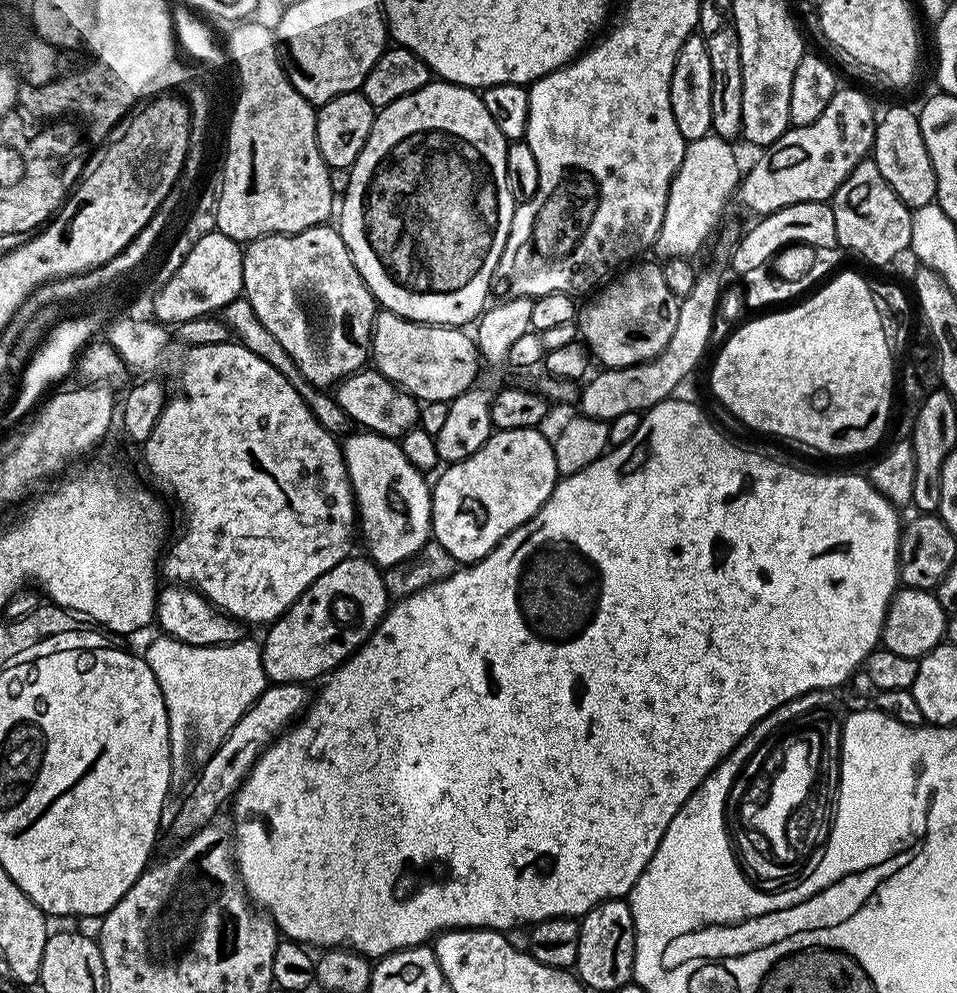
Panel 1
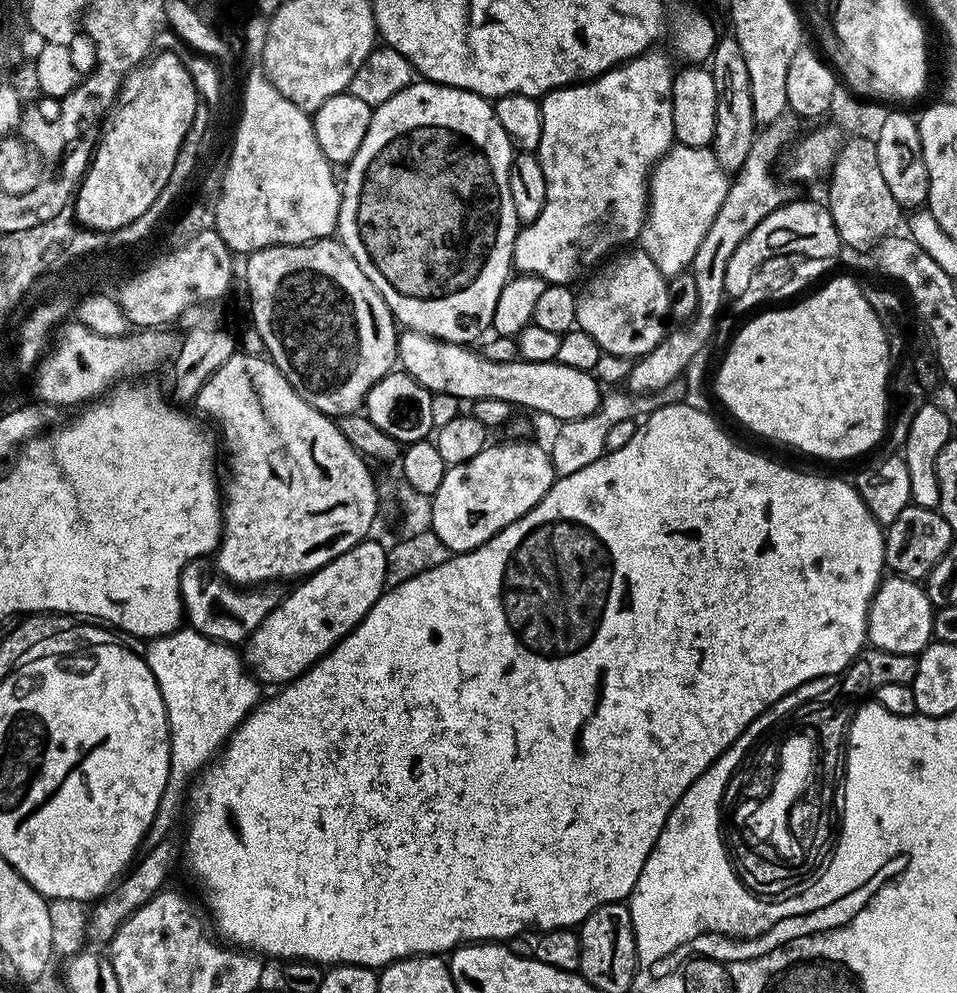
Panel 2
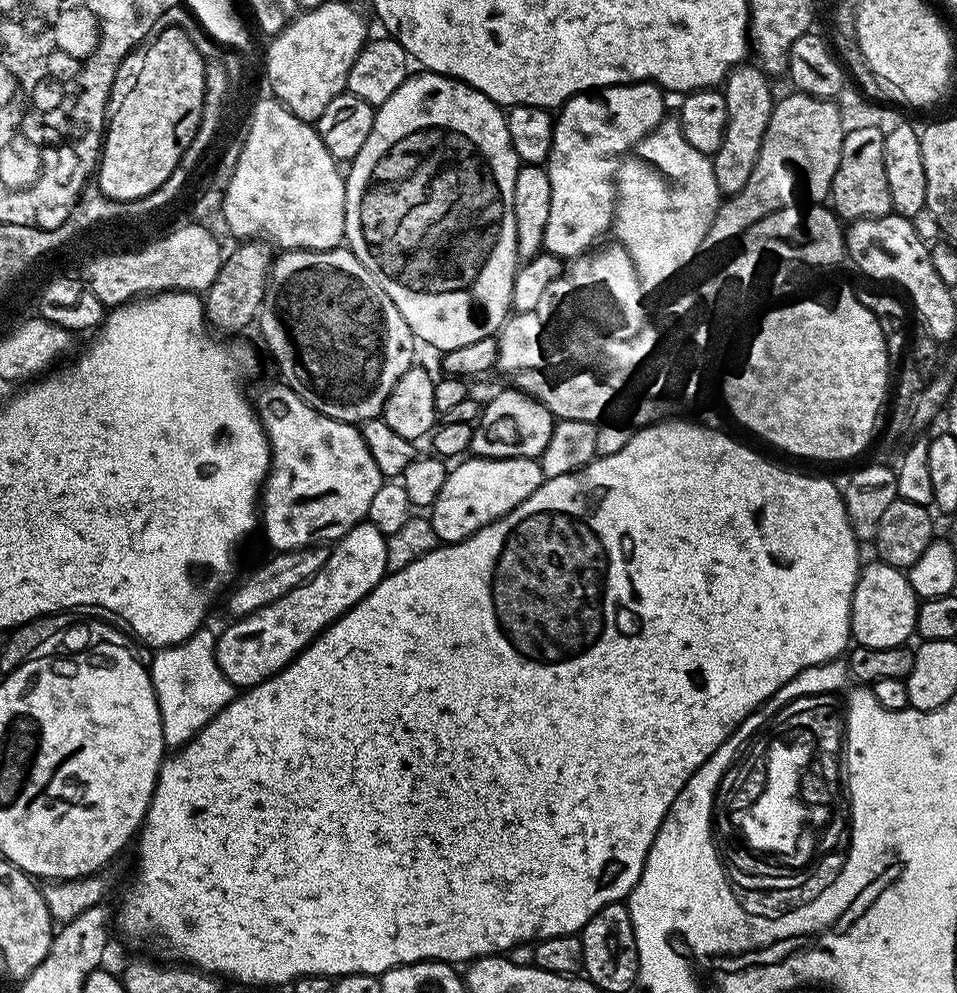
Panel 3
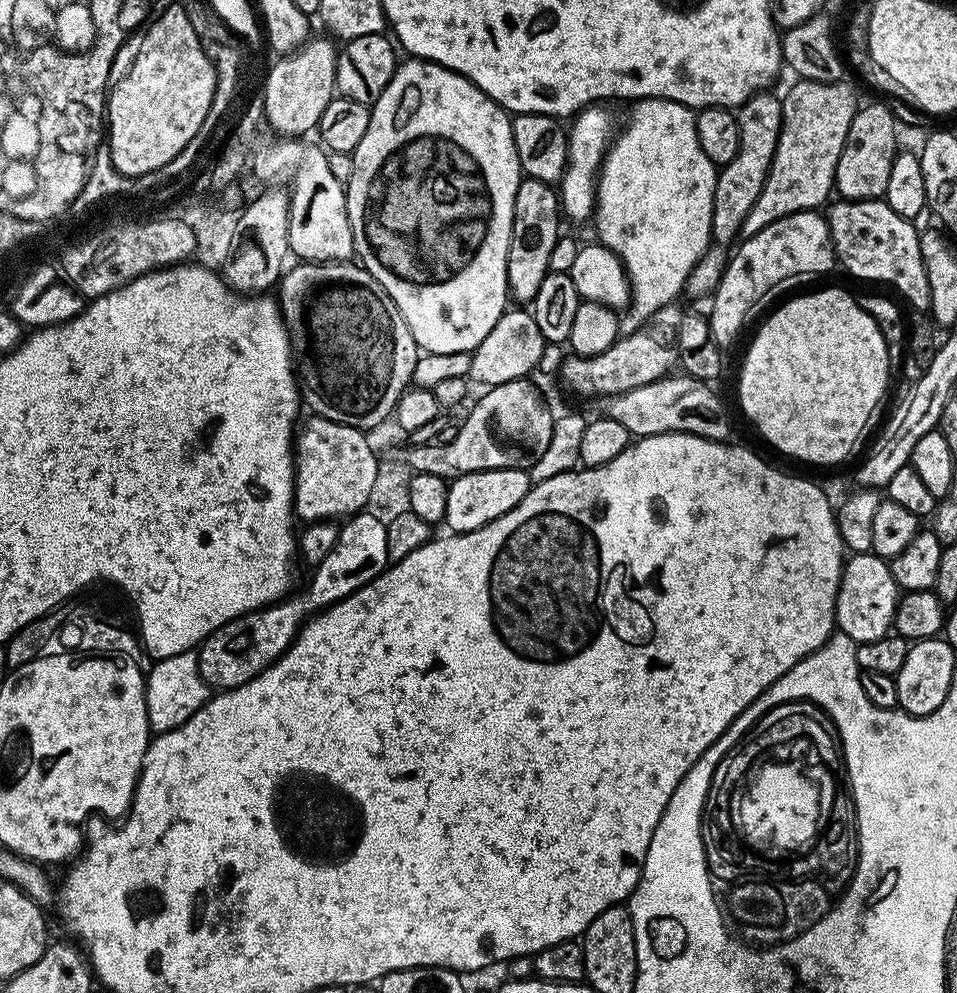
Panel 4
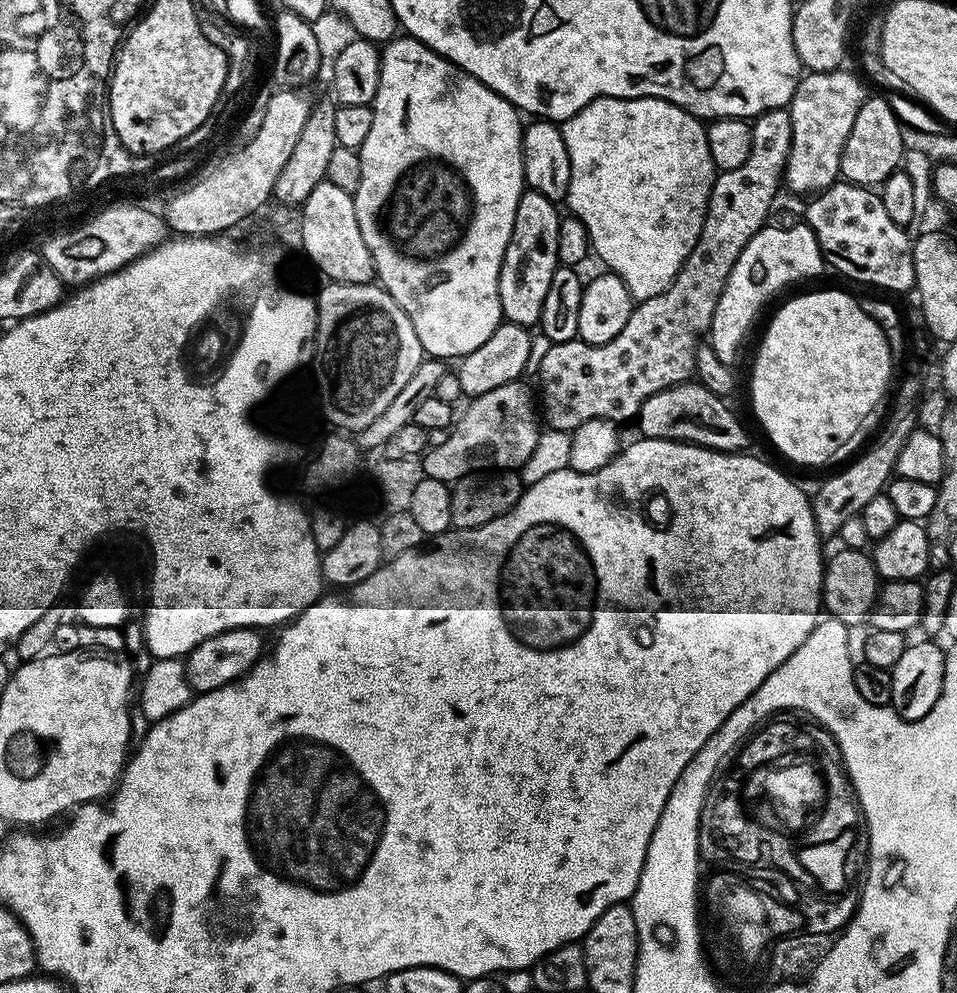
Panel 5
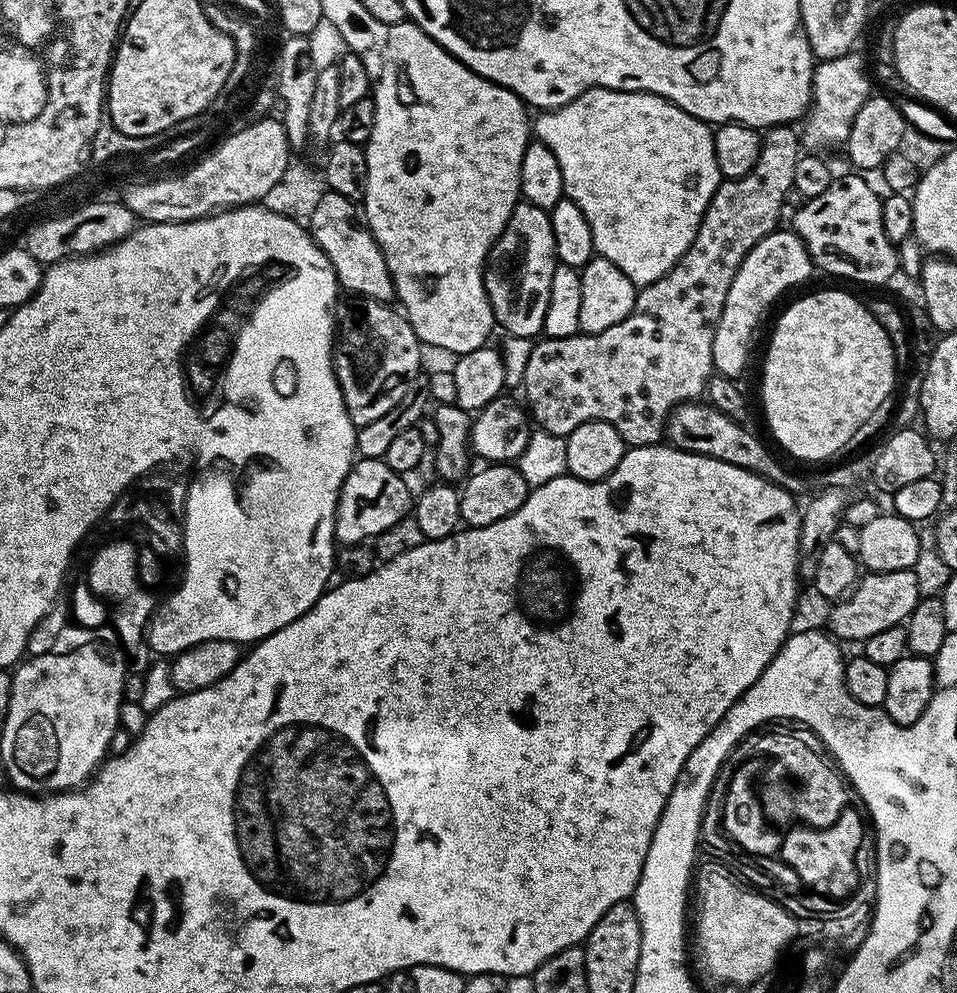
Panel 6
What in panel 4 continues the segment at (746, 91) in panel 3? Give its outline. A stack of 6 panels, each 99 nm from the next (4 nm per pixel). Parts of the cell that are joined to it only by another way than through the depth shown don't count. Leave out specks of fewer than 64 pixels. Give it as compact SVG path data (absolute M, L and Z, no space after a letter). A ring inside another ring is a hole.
M772 90L756 92L745 104L740 105L736 112L736 121L740 127L740 149L738 154L734 154L732 162L723 165L717 171L716 185L714 186L714 210L712 211L712 238L714 242L709 244L706 251L702 254L702 258L694 266L694 270L690 270L686 285L687 295L708 298L716 291L716 288L720 285L724 267L728 265L730 259L730 248L727 248L727 244L732 239L737 239L740 236L740 227L742 222L746 222L746 214L750 214L750 209L754 206L754 202L758 202L758 194L762 194L762 186L770 174L774 150L778 146L778 138L782 130L782 110L784 106L781 97L779 95L775 96L774 93L775 91Z

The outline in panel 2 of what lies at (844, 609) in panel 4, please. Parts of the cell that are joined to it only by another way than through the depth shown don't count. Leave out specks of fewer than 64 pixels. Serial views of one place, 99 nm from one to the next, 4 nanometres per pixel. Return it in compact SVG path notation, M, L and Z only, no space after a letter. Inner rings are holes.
M895 574L885 575L870 602L867 643L874 648L890 650L890 654L916 656L933 639L933 611L927 591L917 581Z

